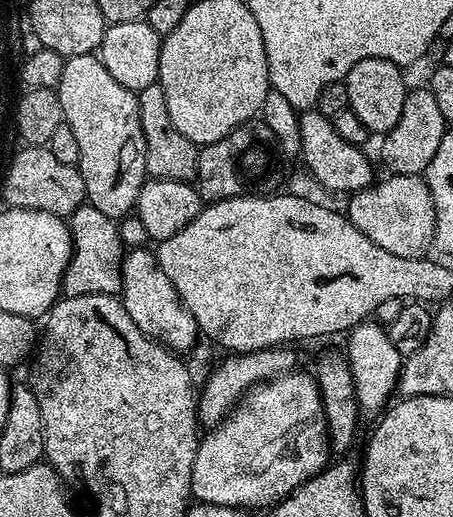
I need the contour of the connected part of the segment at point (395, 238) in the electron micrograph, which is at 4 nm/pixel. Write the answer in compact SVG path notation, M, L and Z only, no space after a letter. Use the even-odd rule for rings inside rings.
M394 173L385 178L385 181L377 180L347 198L348 222L358 227L358 231L362 231L366 239L390 251L390 255L427 258L428 248L431 250L434 245L436 230L434 199L430 195L430 187L420 175Z

